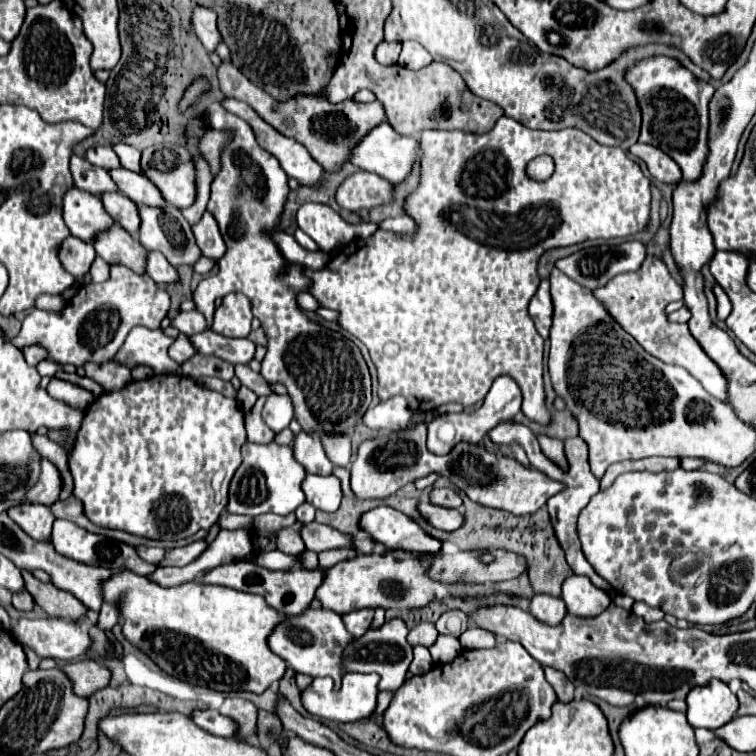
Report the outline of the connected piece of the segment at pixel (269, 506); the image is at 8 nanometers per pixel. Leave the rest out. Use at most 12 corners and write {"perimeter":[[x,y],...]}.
{"perimeter":[[242,446],[226,510],[290,514],[306,470],[290,446]]}

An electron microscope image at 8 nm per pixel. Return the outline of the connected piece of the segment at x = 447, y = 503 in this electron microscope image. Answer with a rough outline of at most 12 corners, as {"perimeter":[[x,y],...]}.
{"perimeter":[[434,488],[430,502],[458,508],[462,498],[450,488]]}

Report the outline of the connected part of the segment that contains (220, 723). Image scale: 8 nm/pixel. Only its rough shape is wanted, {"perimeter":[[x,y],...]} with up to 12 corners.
{"perimeter":[[194,710],[196,726],[214,736],[236,738],[236,722],[218,710]]}

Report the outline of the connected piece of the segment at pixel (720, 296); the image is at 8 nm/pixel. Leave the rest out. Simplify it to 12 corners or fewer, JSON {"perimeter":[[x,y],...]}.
{"perimeter":[[718,284],[712,290],[717,300],[717,318],[732,312],[729,297]]}

